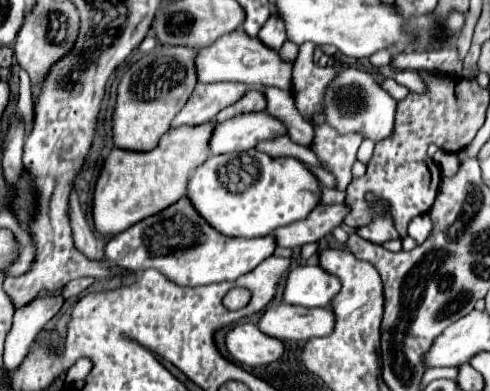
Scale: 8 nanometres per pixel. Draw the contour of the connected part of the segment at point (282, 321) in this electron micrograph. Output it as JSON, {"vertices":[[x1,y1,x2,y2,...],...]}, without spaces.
{"vertices":[[278,304,264,310,258,328,264,330,266,336,298,342,330,334,334,330,334,314,330,314,330,308]]}

